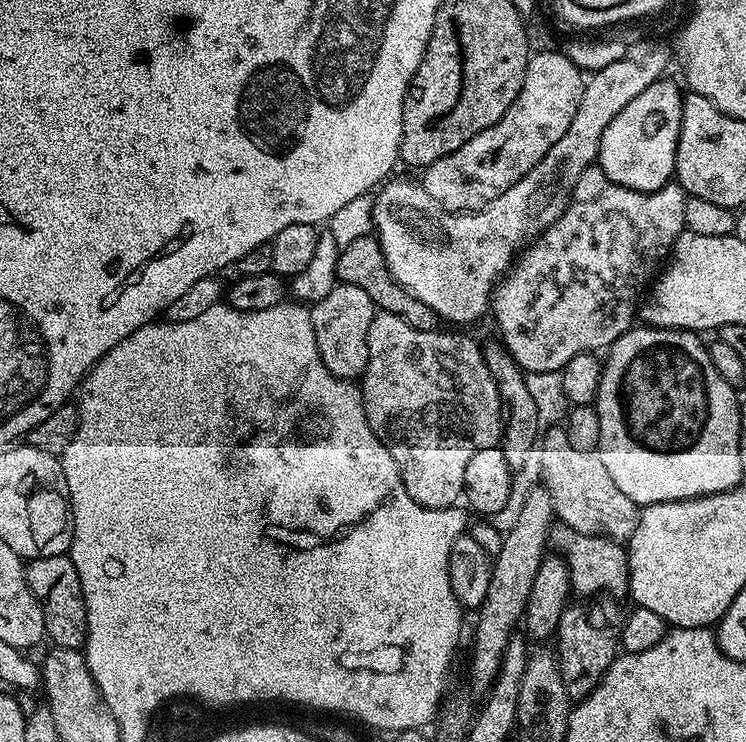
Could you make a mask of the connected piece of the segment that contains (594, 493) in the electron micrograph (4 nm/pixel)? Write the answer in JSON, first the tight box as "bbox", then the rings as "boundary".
{"bbox":[540,427,641,542],"boundary":[[[563,427],[547,429],[542,440],[544,453],[540,456],[540,472],[544,475],[543,487],[550,490],[555,519],[567,528],[573,528],[587,536],[606,536],[610,540],[626,542],[638,526],[641,505],[634,503],[622,490],[618,490],[614,478],[610,478],[599,451],[587,452],[570,446]]]}

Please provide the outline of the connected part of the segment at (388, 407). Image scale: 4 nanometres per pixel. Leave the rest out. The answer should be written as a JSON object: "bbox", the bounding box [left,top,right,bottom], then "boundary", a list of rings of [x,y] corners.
{"bbox":[358,311,502,508],"boundary":[[[377,311],[376,317],[370,322],[368,365],[362,379],[359,381],[358,387],[361,396],[364,398],[364,409],[366,410],[366,418],[370,422],[370,430],[374,430],[374,434],[378,434],[378,438],[386,446],[386,450],[390,450],[390,454],[402,474],[402,482],[406,486],[406,494],[410,494],[410,498],[414,498],[414,502],[418,502],[427,508],[453,507],[459,501],[456,499],[461,499],[464,496],[466,465],[470,462],[470,458],[474,458],[474,454],[478,454],[478,450],[494,448],[501,443],[502,405],[500,395],[496,389],[494,378],[484,361],[481,345],[479,343],[476,345],[468,336],[459,336],[456,332],[443,332],[443,330],[434,332],[414,330],[414,326],[410,326],[410,322],[402,322],[402,318],[398,318],[398,314]]]}

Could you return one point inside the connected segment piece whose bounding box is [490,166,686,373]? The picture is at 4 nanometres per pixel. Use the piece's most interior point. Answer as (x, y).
(576, 288)

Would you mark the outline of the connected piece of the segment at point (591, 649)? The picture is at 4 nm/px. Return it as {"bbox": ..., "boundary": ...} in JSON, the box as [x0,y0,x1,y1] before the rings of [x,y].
{"bbox":[554,594,626,701],"boundary":[[[597,594],[569,603],[562,614],[560,625],[554,633],[557,639],[554,651],[560,661],[562,682],[573,701],[583,700],[596,689],[621,651],[620,627],[624,624],[626,612],[620,609],[620,603],[619,599],[607,594]]]}

